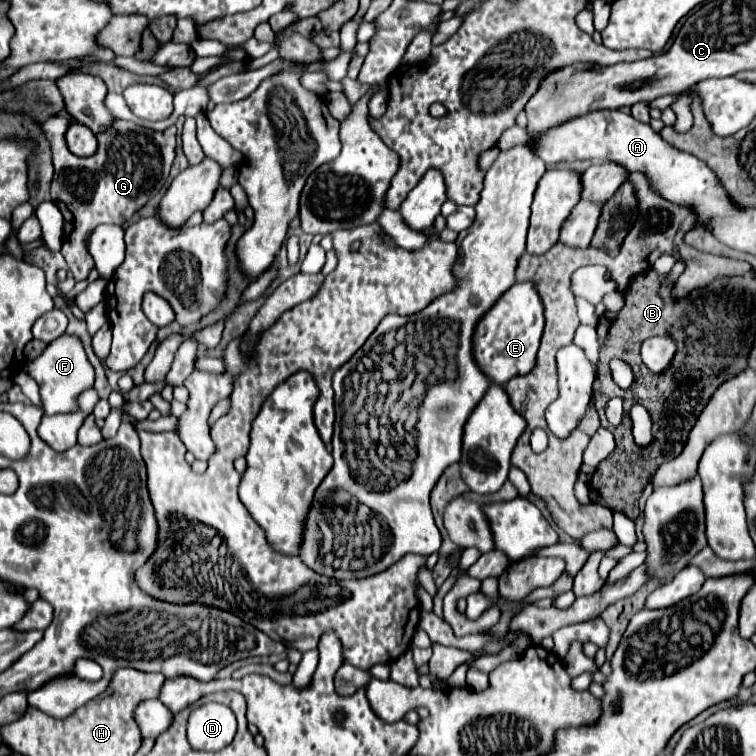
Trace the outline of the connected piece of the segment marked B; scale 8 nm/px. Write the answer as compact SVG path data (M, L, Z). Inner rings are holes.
M656 271L636 275L626 289L626 305L610 321L606 337L602 339L602 363L600 363L600 383L596 385L596 393L614 393L618 397L630 397L644 405L652 417L652 443L648 447L640 447L634 443L630 433L630 411L626 409L622 425L614 429L616 449L614 453L600 461L592 481L590 481L590 499L594 503L602 503L612 511L622 511L630 519L640 515L638 499L642 489L652 479L652 473L666 461L676 459L676 455L684 449L688 433L698 421L698 413L702 413L704 405L710 401L712 393L728 379L736 377L748 367L746 361L746 315L732 313L732 309L724 309L724 277L716 279L712 285L698 289L690 297L676 301L672 297L672 287L664 275ZM654 335L670 335L674 337L678 351L672 361L672 367L662 375L652 371L644 371L644 363L640 359L640 345L648 337ZM612 357L620 357L628 361L636 373L636 381L632 389L622 391L614 385L608 361Z

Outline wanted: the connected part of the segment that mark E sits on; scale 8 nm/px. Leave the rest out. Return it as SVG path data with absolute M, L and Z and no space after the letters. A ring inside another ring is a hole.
M516 283L510 287L498 303L480 319L474 335L474 357L492 383L504 385L516 375L526 375L534 369L536 351L540 347L540 337L544 331L544 305L536 287L528 283Z

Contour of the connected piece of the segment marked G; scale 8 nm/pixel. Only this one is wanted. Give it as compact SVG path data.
M50 117L44 123L44 133L52 145L54 181L52 201L66 217L62 235L62 255L76 281L82 281L92 271L94 263L86 249L86 237L102 223L124 225L140 211L166 183L176 149L176 127L162 133L138 127L130 121L114 121L114 125L98 135L98 151L92 157L76 157L66 149L62 121Z

